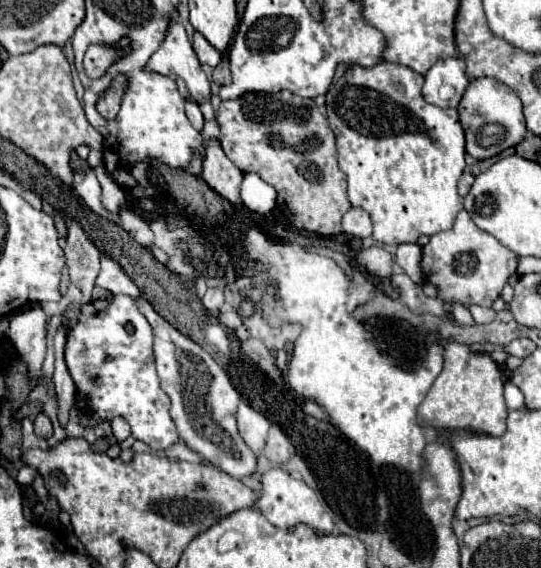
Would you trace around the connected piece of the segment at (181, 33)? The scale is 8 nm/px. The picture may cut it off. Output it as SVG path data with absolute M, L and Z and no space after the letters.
M171 20L169 24L169 30L167 30L167 38L165 42L161 44L161 48L151 56L151 60L147 62L145 70L149 72L157 72L157 74L163 74L163 76L169 76L171 80L175 80L181 96L185 100L191 100L195 104L203 104L211 98L211 82L207 78L207 74L203 72L201 64L199 64L199 58L197 54L193 52L191 48L191 42L185 34L185 28L177 22L177 20Z

